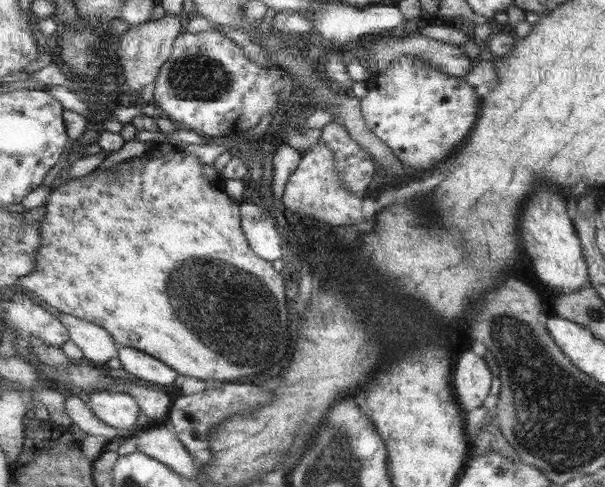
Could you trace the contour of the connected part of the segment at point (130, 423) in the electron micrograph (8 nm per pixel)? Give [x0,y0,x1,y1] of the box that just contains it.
[89,391,139,430]

